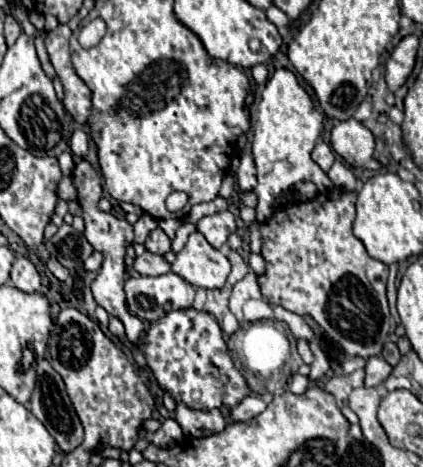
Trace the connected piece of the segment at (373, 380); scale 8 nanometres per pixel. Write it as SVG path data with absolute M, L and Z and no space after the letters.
M381 356L369 358L365 364L365 388L379 386L391 374L391 370L393 368Z

